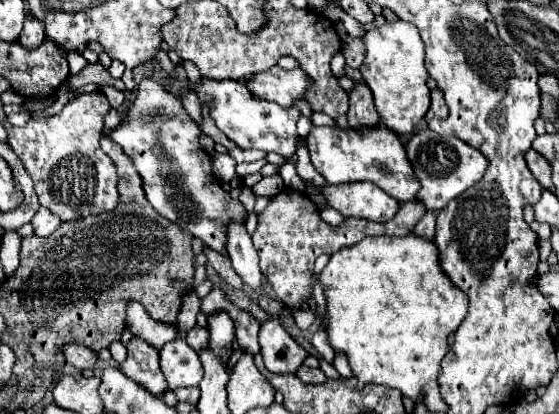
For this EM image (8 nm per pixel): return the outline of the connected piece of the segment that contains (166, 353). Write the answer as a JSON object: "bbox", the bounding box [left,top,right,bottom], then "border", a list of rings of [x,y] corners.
{"bbox":[161,338,201,390],"border":[[[175,338],[167,342],[161,352],[161,370],[169,388],[175,390],[179,386],[199,386],[201,382],[201,362],[193,348],[183,338]]]}

